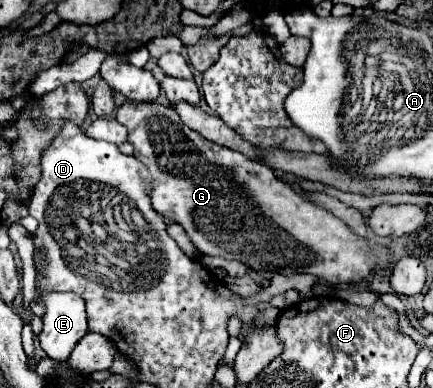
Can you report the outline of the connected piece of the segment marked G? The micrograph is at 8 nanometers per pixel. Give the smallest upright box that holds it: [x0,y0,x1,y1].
[117,103,395,285]

